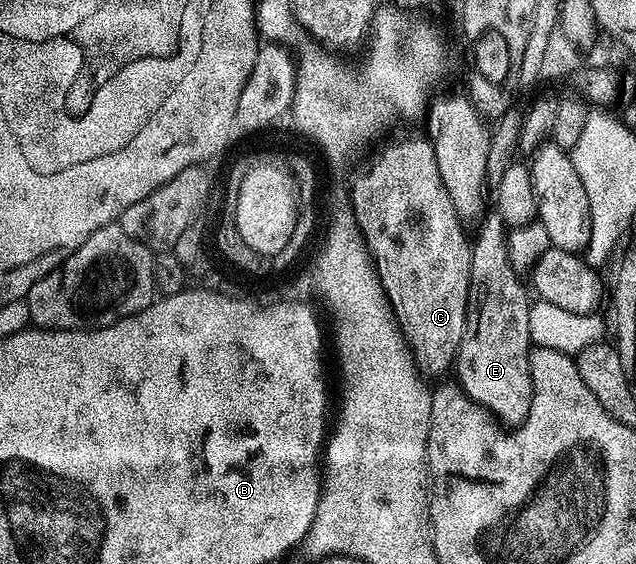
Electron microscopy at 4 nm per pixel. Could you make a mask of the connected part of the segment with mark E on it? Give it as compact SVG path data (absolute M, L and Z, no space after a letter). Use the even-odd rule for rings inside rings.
M493 208L480 219L480 222L481 227L478 228L477 235L472 235L471 238L473 259L469 265L469 311L465 321L465 335L455 363L455 375L457 374L458 378L456 381L464 390L465 395L471 401L490 410L502 427L516 428L531 412L533 399L533 381L529 363L531 343L529 341L532 338L534 341L535 326L533 330L533 322L529 319L530 291L527 286L527 291L525 291L525 286L521 283L522 275L509 259L509 230L503 216L496 208Z

